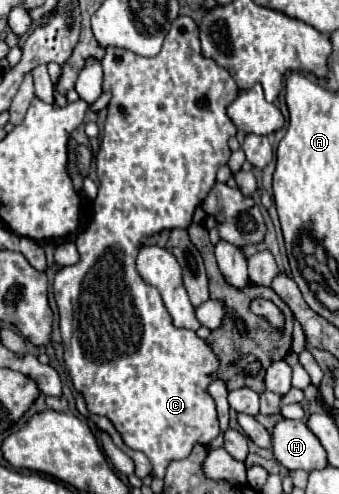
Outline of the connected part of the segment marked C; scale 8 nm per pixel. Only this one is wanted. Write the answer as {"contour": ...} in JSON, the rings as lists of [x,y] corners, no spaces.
{"contour":[[[178,17],[172,23],[172,29],[168,31],[168,35],[164,39],[160,55],[156,55],[156,57],[140,57],[140,55],[136,55],[132,51],[126,51],[126,49],[120,49],[120,47],[108,47],[106,55],[102,59],[102,69],[104,69],[104,89],[112,91],[112,99],[108,103],[108,117],[106,117],[104,131],[102,131],[100,151],[96,155],[96,173],[98,173],[100,187],[98,187],[98,195],[96,195],[93,203],[92,223],[76,239],[80,261],[56,271],[56,275],[54,275],[54,297],[56,297],[56,305],[58,305],[58,313],[60,313],[60,333],[62,333],[62,345],[64,345],[64,361],[66,361],[66,367],[68,367],[68,373],[70,373],[70,379],[72,379],[76,391],[86,399],[88,411],[96,413],[96,415],[108,417],[114,423],[116,431],[122,435],[124,443],[130,449],[138,449],[138,451],[146,453],[146,457],[152,461],[154,475],[156,477],[164,477],[166,467],[168,467],[170,461],[188,457],[194,445],[198,445],[198,443],[200,445],[208,445],[220,433],[218,413],[216,413],[216,401],[208,393],[208,385],[216,379],[214,373],[218,373],[220,361],[218,361],[216,353],[212,351],[212,347],[204,339],[200,339],[194,331],[180,329],[180,327],[176,327],[172,323],[170,313],[166,311],[158,289],[152,287],[152,285],[148,285],[138,275],[138,271],[136,271],[136,257],[138,257],[138,249],[144,245],[146,237],[150,237],[152,233],[158,233],[162,229],[174,229],[174,227],[176,229],[188,229],[188,225],[192,223],[194,209],[206,199],[206,195],[214,187],[218,167],[226,165],[228,157],[232,153],[230,147],[228,147],[228,139],[230,139],[230,135],[236,133],[236,125],[226,115],[226,109],[238,97],[238,87],[236,87],[234,79],[230,77],[230,73],[226,69],[218,67],[210,57],[202,55],[198,27],[192,21],[192,17]]]}

